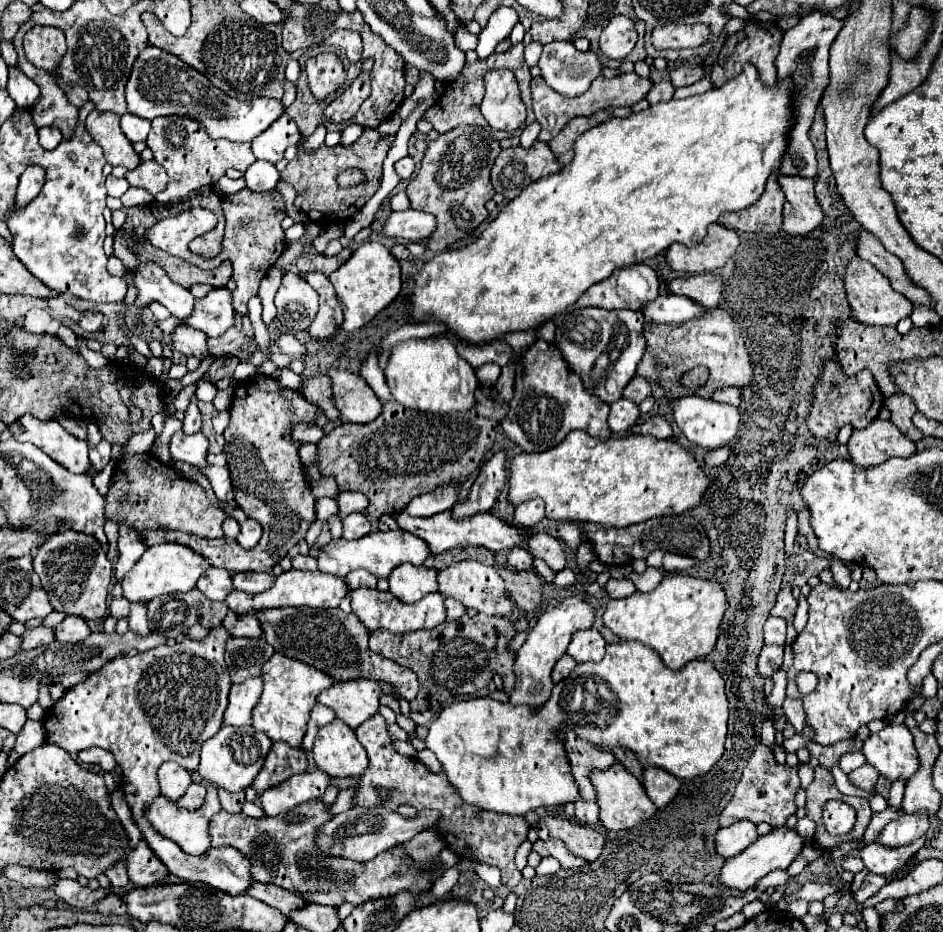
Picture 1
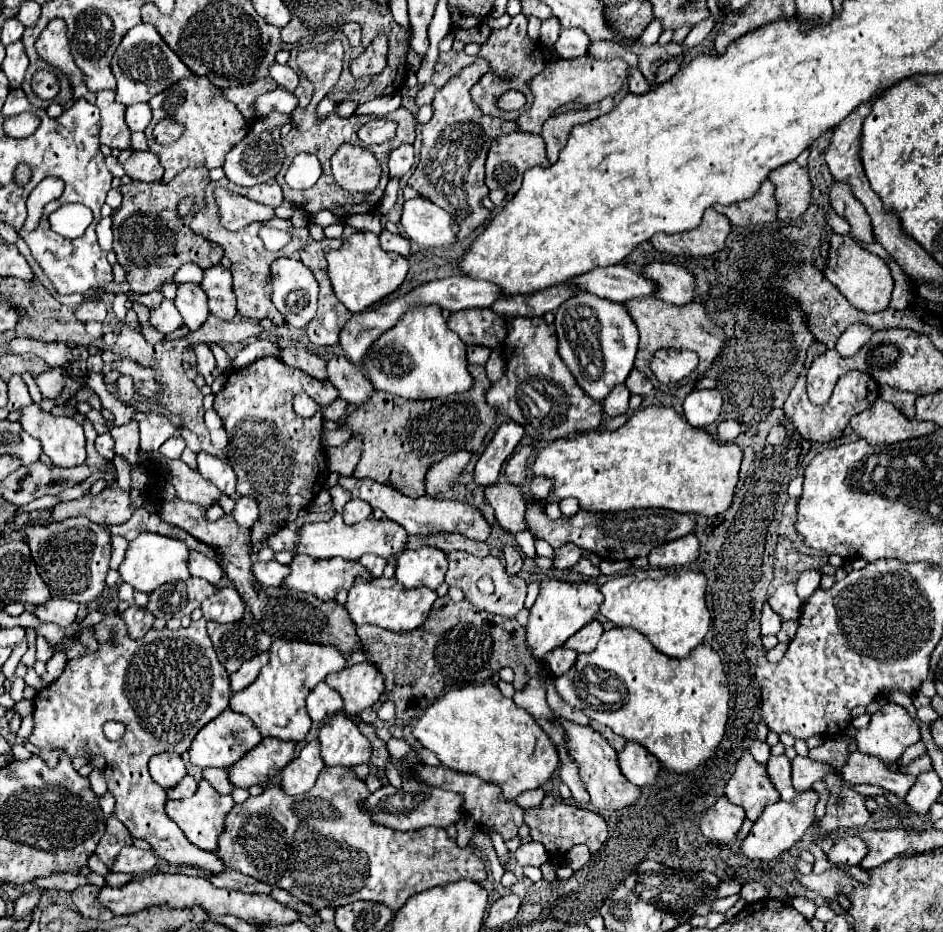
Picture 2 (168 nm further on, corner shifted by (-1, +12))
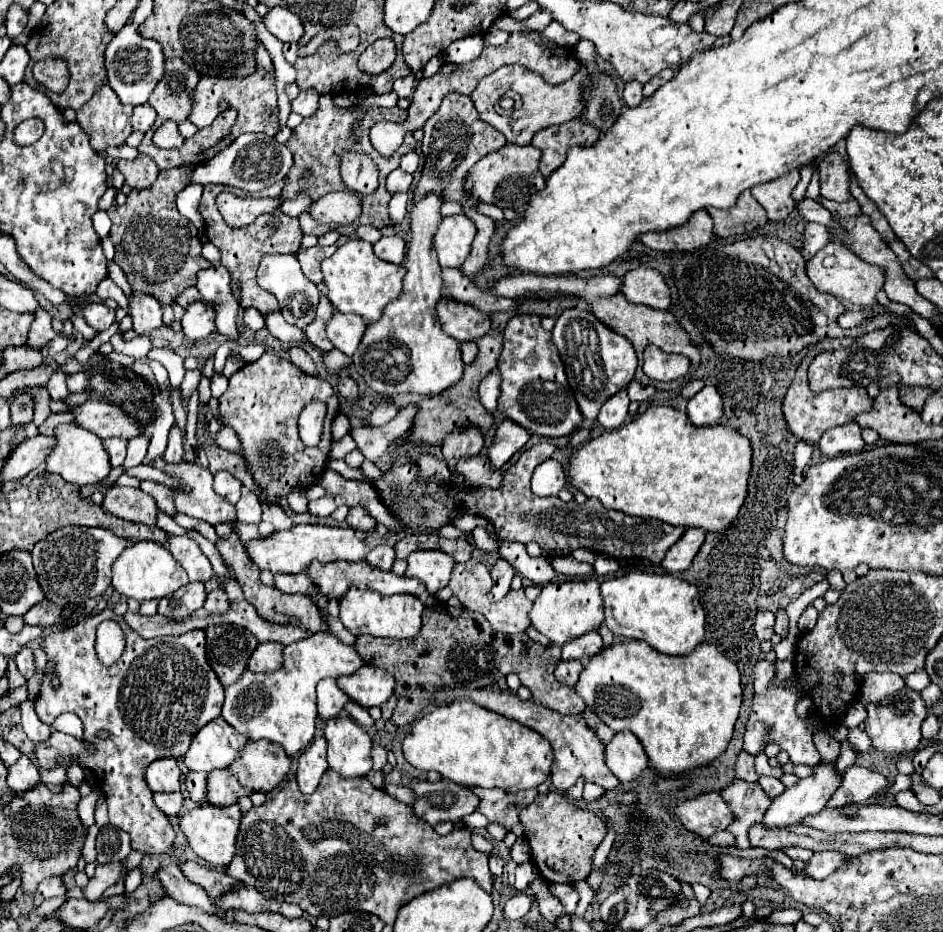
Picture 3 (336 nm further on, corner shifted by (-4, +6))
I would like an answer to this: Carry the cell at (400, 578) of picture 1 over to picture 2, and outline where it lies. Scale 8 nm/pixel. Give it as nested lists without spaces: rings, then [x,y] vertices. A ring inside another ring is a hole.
[[[421,546],[417,550],[403,550],[397,556],[395,578],[407,588],[427,586],[435,590],[443,584],[447,572],[447,554],[433,546]]]

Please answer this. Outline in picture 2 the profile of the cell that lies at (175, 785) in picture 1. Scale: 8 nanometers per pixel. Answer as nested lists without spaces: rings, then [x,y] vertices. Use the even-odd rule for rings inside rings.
[[[163,752],[163,754],[155,754],[149,760],[149,774],[161,788],[167,790],[173,788],[187,772],[181,756],[173,752]]]

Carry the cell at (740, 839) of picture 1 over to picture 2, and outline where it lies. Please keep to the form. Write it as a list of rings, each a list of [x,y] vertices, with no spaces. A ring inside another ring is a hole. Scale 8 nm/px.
[[[721,796],[709,810],[703,812],[699,826],[707,838],[717,842],[729,842],[737,836],[743,820],[745,820],[743,808],[731,804],[725,796]]]

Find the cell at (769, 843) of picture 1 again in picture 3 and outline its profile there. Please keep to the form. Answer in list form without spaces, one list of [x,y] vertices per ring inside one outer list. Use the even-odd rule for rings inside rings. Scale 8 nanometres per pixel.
[[[820,762],[820,764],[816,766],[816,770],[814,770],[812,776],[800,780],[800,782],[798,782],[796,786],[792,786],[792,788],[786,788],[784,794],[780,794],[780,796],[776,796],[776,798],[772,800],[770,808],[768,808],[766,814],[764,814],[762,824],[764,824],[766,828],[786,828],[786,826],[800,824],[804,818],[818,814],[818,812],[826,806],[826,802],[830,800],[830,796],[836,792],[838,784],[840,784],[840,776],[834,772],[834,764],[824,764],[824,762]]]

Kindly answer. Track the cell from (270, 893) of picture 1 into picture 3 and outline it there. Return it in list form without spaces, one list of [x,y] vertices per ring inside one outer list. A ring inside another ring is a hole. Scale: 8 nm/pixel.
[[[184,862],[180,864],[182,872],[188,880],[200,884],[210,898],[220,898],[226,890],[234,890],[234,886],[242,886],[236,878],[230,878],[226,872],[214,872],[208,868],[198,866],[196,862]]]

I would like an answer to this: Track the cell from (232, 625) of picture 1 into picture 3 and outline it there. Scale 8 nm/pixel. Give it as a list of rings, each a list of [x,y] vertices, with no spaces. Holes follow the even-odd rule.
[[[218,588],[218,590],[214,590],[214,592],[208,594],[204,608],[206,608],[210,614],[226,614],[226,612],[230,610],[230,600],[228,600],[226,592],[224,592],[222,588]]]

